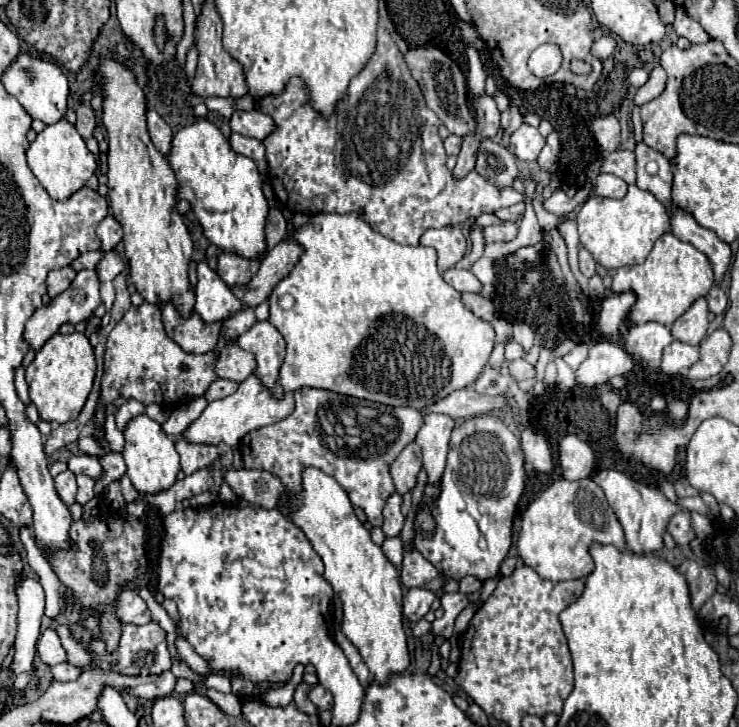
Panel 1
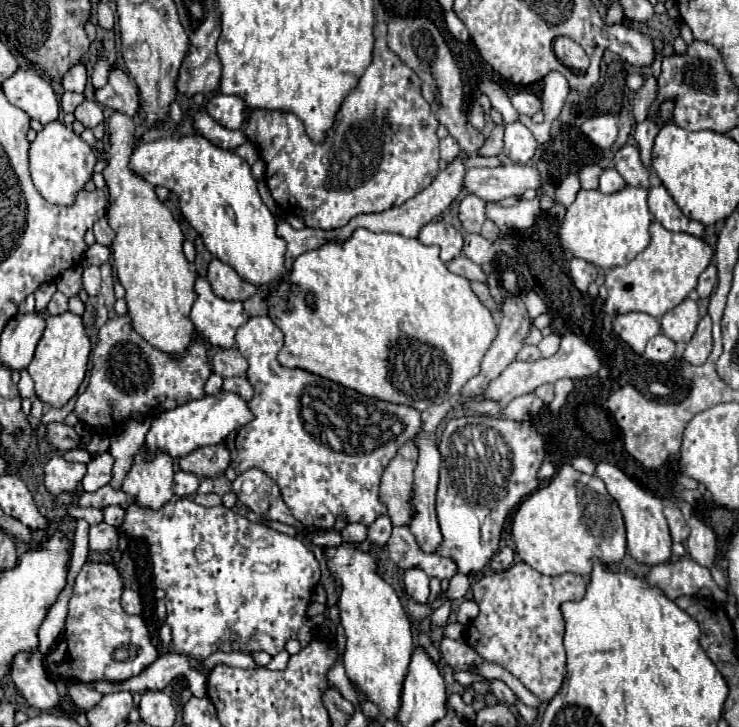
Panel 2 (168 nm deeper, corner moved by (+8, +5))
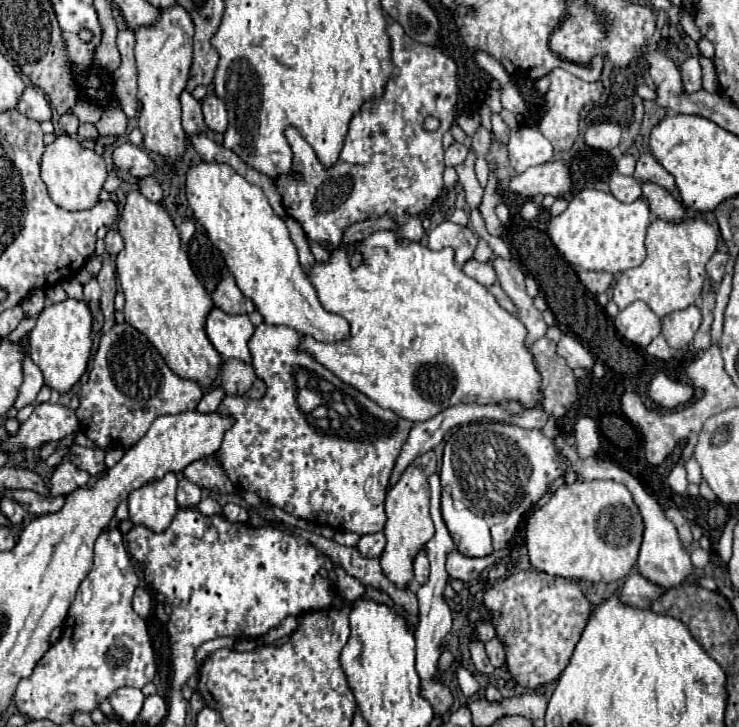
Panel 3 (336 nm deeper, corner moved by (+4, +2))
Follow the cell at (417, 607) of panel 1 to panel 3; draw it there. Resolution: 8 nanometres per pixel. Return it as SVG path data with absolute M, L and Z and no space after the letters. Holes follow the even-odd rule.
M419 551L419 555L415 557L415 581L419 585L427 583L427 575L429 575L429 559L425 551Z

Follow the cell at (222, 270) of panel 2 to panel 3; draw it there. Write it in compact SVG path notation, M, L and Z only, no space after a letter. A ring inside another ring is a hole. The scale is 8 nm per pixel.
M231 275L217 285L213 293L213 303L227 315L251 315L255 311L255 305L245 299Z

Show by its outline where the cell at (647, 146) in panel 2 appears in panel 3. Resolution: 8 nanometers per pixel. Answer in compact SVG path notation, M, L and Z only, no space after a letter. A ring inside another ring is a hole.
M695 55L687 57L685 63L681 65L681 77L683 77L683 87L687 87L687 91L701 89L701 65Z

